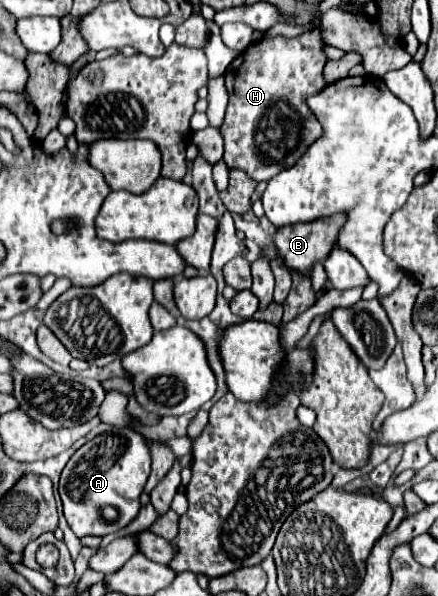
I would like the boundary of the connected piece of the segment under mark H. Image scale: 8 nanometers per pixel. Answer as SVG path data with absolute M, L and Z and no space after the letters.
M311 29L305 31L303 35L297 37L273 37L273 39L261 39L247 47L247 61L243 55L239 55L227 69L225 73L225 85L229 93L229 105L227 105L227 115L225 123L221 127L221 135L225 139L225 163L229 169L241 169L245 171L251 179L255 181L269 181L273 179L279 171L285 171L287 167L295 165L303 151L315 139L323 135L323 129L315 115L309 111L305 99L309 95L315 95L327 87L323 79L323 65L327 63L327 57L323 53L323 39L321 31Z

